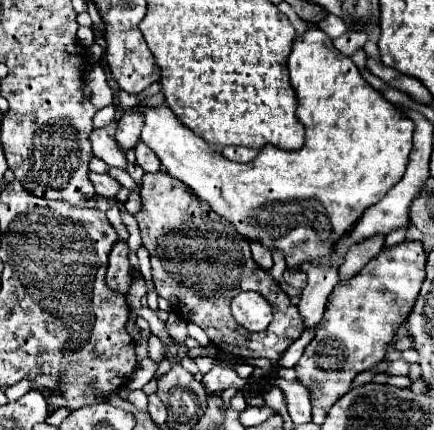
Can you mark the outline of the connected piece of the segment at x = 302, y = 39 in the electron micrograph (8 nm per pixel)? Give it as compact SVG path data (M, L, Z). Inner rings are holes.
M309 27L303 35L295 37L287 67L291 85L299 97L297 117L305 125L305 145L299 151L283 151L273 145L265 145L257 151L233 145L223 149L225 159L223 155L211 151L201 137L179 123L167 105L147 111L141 141L159 157L169 175L191 187L193 193L209 203L215 213L231 221L245 239L259 239L269 249L281 249L287 267L299 269L303 261L327 257L331 245L353 227L359 215L369 205L383 199L385 193L403 177L407 157L413 147L411 135L415 125L395 103L389 103L363 79L351 57L339 53L333 39L319 27Z

